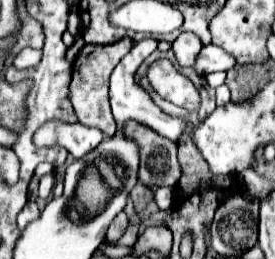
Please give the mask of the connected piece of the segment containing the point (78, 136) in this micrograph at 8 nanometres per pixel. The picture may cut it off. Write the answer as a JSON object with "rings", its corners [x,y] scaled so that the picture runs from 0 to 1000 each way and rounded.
{"rings":[[[215,467],[164,475],[120,529],[120,548],[138,568],[222,560],[273,614],[309,606],[367,544],[375,544],[375,514],[353,506],[353,498],[338,498],[338,490],[309,490],[295,475],[251,483],[251,475],[215,475]]]}

